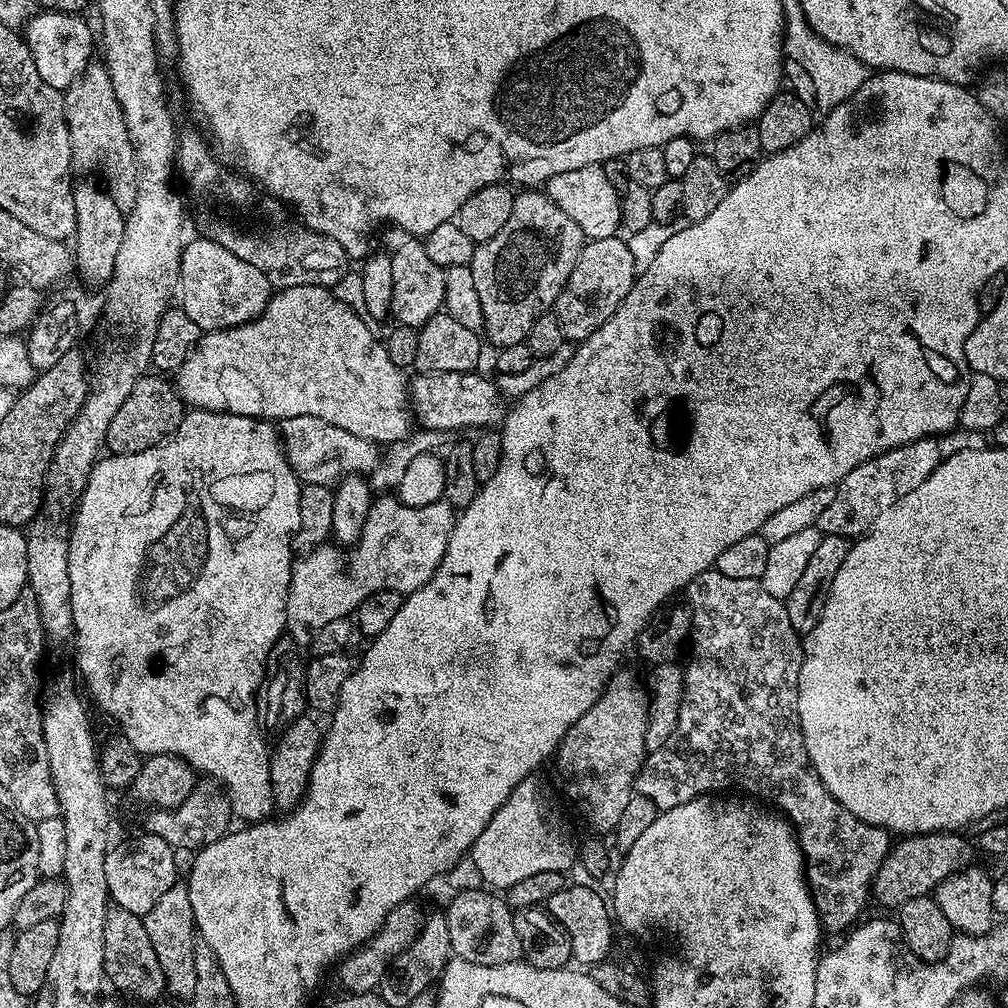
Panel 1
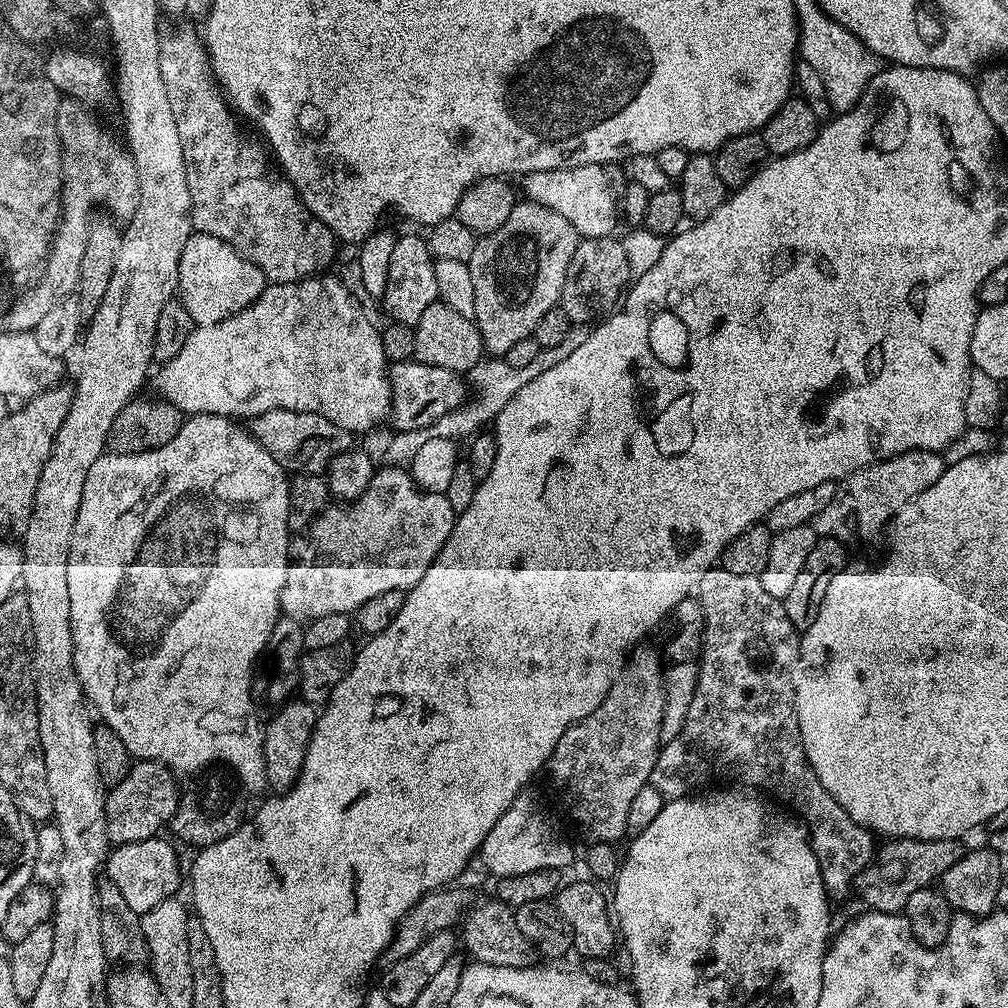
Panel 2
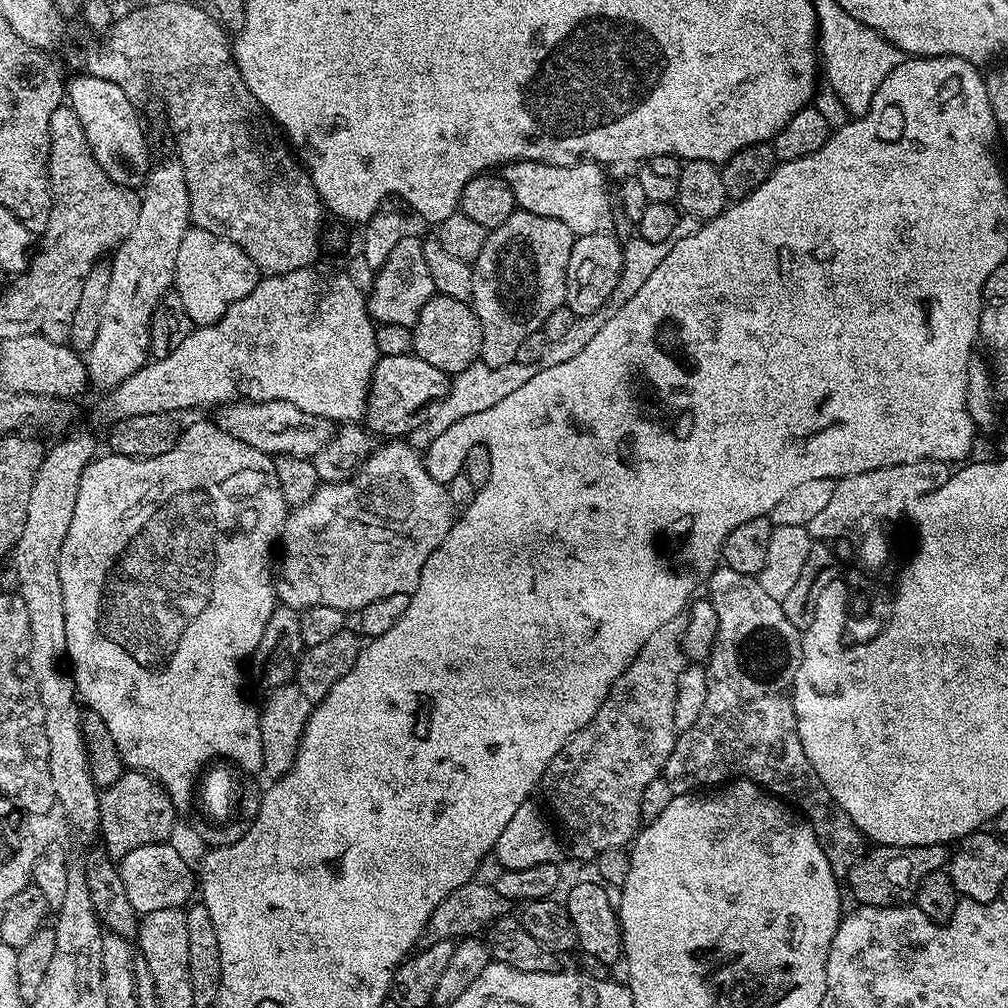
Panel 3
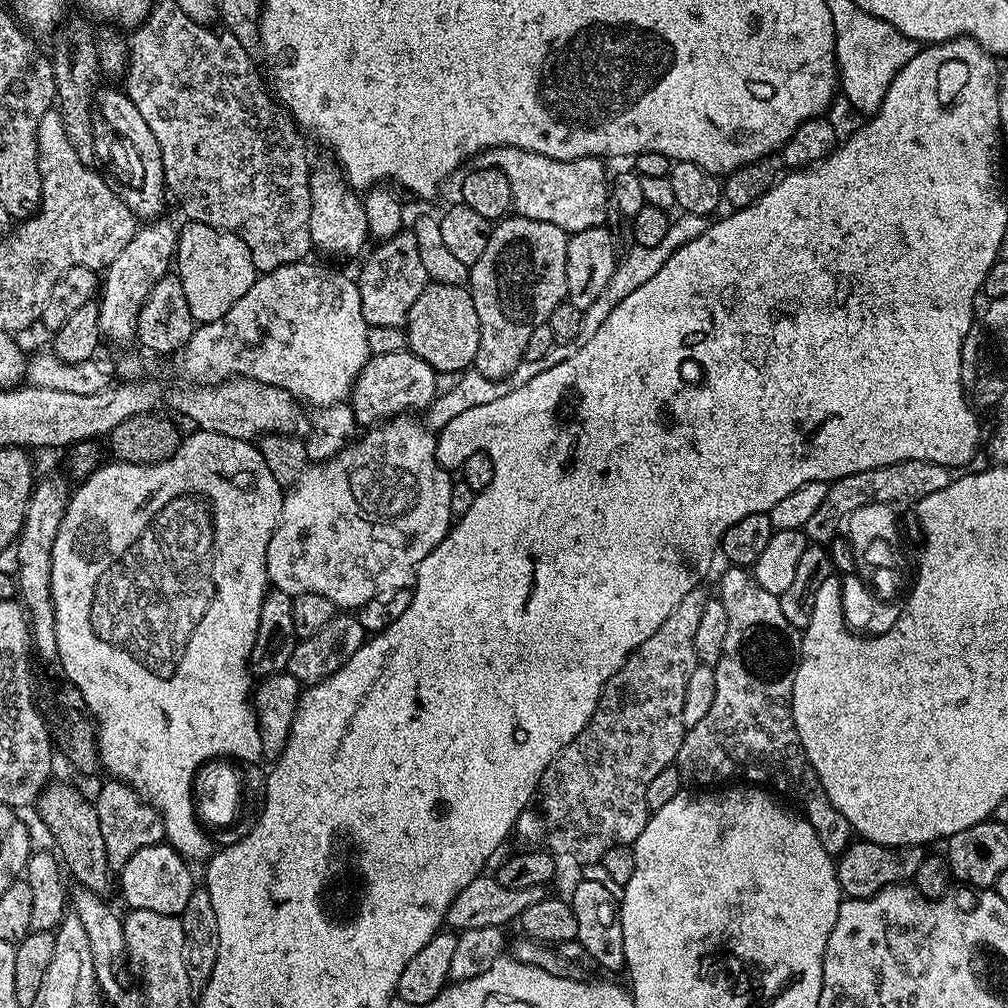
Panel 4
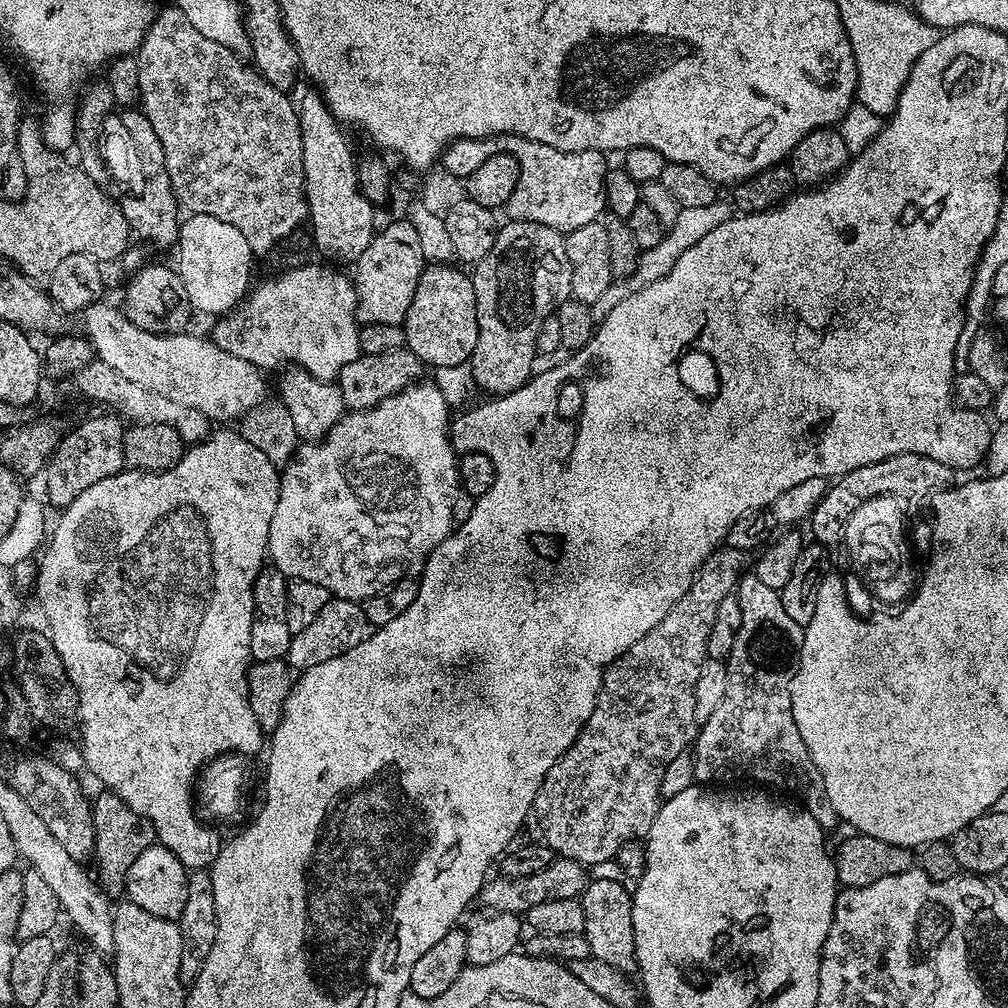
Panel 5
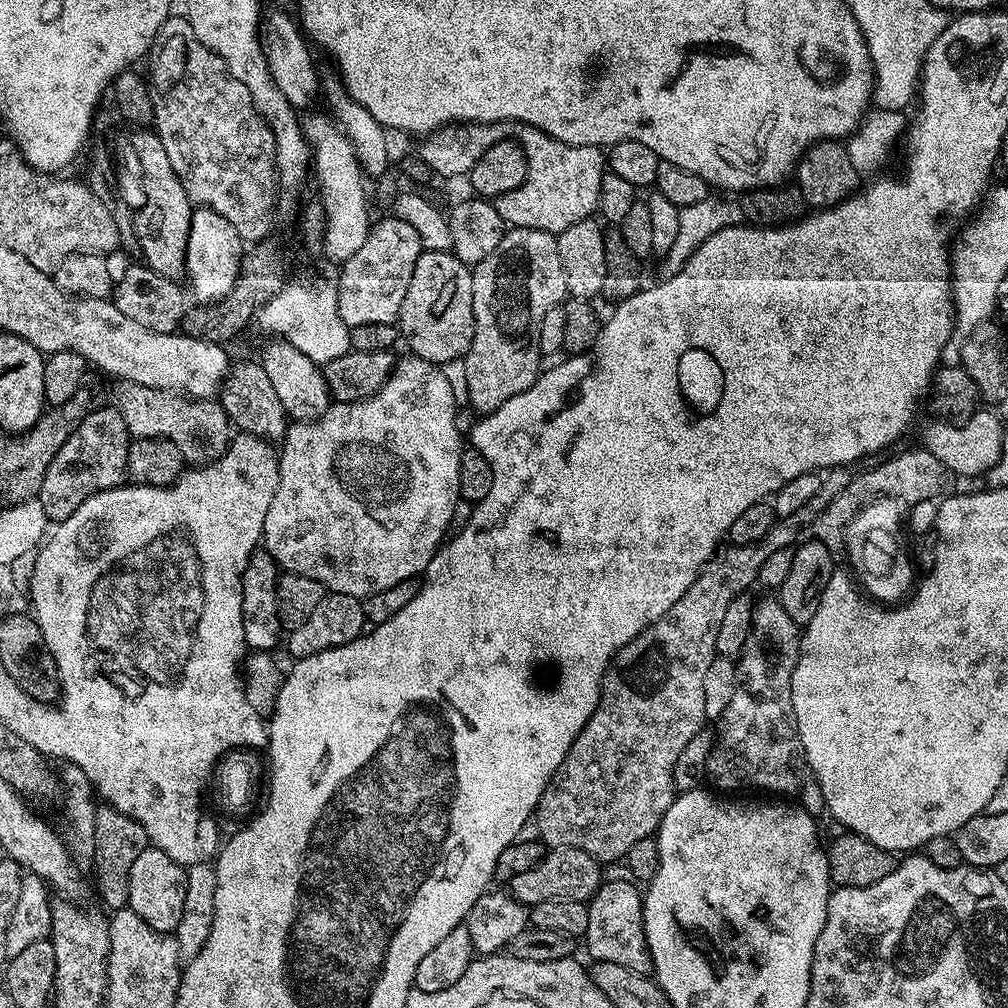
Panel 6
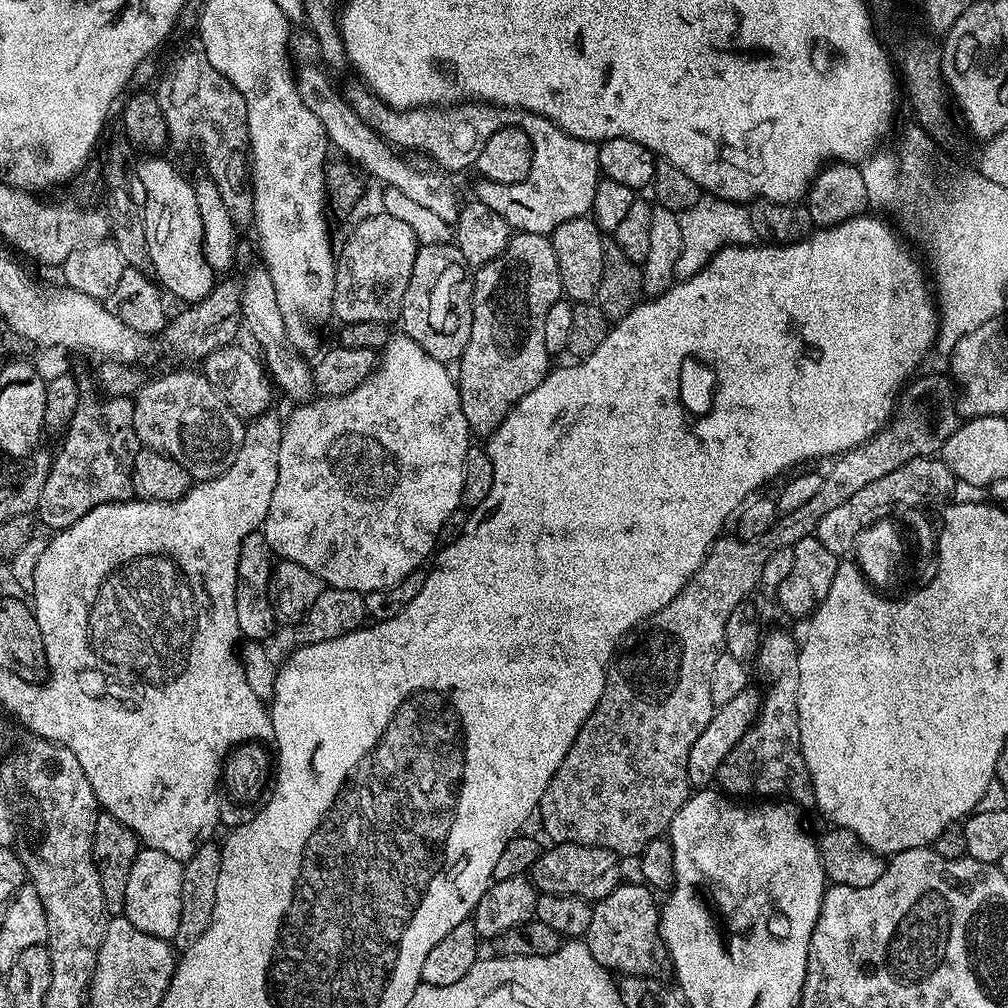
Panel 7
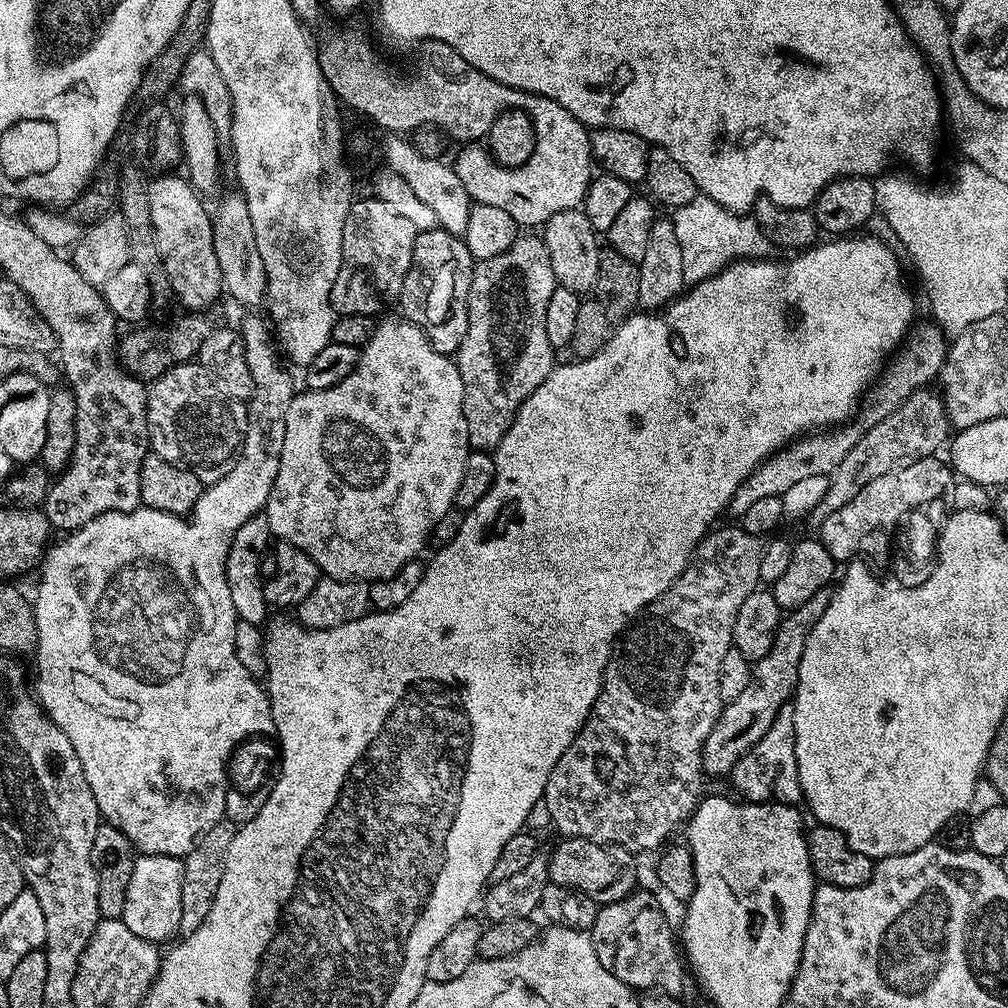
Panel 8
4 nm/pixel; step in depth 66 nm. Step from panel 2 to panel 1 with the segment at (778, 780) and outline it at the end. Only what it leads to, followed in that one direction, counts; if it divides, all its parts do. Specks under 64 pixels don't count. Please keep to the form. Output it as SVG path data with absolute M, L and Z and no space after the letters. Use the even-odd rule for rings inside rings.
M709 570L698 574L698 578L692 580L686 589L687 596L686 604L690 609L690 624L694 629L694 635L691 637L690 651L687 653L687 656L689 655L688 665L685 663L682 668L682 699L676 715L676 728L672 731L672 737L661 748L653 748L645 755L644 764L636 776L635 791L641 796L650 798L658 810L682 806L695 796L716 794L721 790L739 790L749 797L771 802L790 821L796 839L800 841L800 849L803 850L806 857L808 887L812 889L812 898L816 901L816 913L820 916L821 925L827 931L829 928L832 932L841 931L840 933L843 933L845 930L851 929L865 915L865 913L863 914L864 907L870 904L872 880L876 877L876 871L882 866L882 862L888 857L890 833L884 828L875 828L854 818L854 814L850 814L850 810L846 810L846 806L839 804L828 793L826 786L820 781L816 771L812 769L808 752L804 748L804 739L800 736L800 719L796 717L796 683L804 661L801 633L796 632L794 626L790 626L785 601L766 594L766 590L760 585L759 580L726 578L720 572Z

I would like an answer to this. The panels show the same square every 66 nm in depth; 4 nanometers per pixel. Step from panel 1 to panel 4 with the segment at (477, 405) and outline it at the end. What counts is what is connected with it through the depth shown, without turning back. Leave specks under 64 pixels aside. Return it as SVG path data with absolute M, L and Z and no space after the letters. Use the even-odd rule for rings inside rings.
M405 350L398 354L369 355L366 366L362 366L362 370L354 382L350 397L350 407L357 425L375 426L397 416L416 414L419 408L420 411L427 409L428 405L431 404L438 395L436 380L438 380L438 373L435 372L429 364L422 362L422 358L418 358L411 350Z

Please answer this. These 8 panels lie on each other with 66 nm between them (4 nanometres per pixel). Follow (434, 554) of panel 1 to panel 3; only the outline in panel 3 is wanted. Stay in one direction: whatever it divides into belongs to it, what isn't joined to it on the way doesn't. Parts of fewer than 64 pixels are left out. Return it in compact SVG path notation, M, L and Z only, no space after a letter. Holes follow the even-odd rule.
M392 438L381 446L373 447L372 452L364 459L360 469L348 480L337 484L321 483L320 488L302 506L291 509L287 513L284 530L282 533L282 548L284 544L284 561L278 564L278 579L275 581L276 594L279 603L285 608L303 610L314 606L334 606L334 610L342 610L346 614L359 613L360 609L370 606L370 602L378 602L378 598L386 598L389 594L410 594L418 586L422 566L426 566L426 558L438 550L438 546L446 538L446 534L452 528L454 509L450 502L450 494L447 487L438 483L430 474L426 474L424 457L411 443L400 438Z

